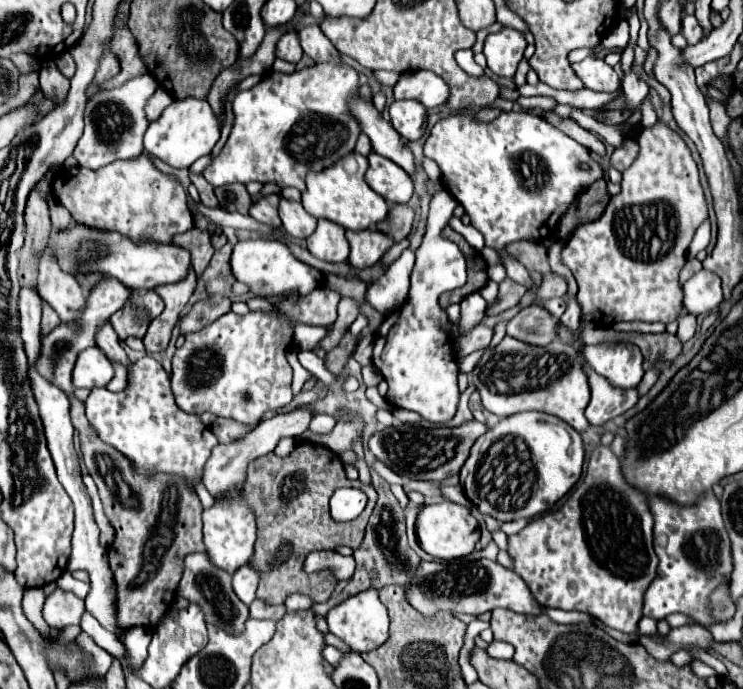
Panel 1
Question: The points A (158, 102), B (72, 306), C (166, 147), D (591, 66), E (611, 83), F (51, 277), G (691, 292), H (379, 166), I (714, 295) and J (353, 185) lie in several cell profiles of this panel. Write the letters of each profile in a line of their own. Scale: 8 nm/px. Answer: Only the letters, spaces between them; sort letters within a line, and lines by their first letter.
A
B F
C
D E
G I
H
J

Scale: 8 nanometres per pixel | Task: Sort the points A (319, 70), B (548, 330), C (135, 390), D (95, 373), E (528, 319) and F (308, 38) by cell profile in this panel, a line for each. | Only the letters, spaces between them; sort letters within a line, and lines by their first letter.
A F
B E
C
D

